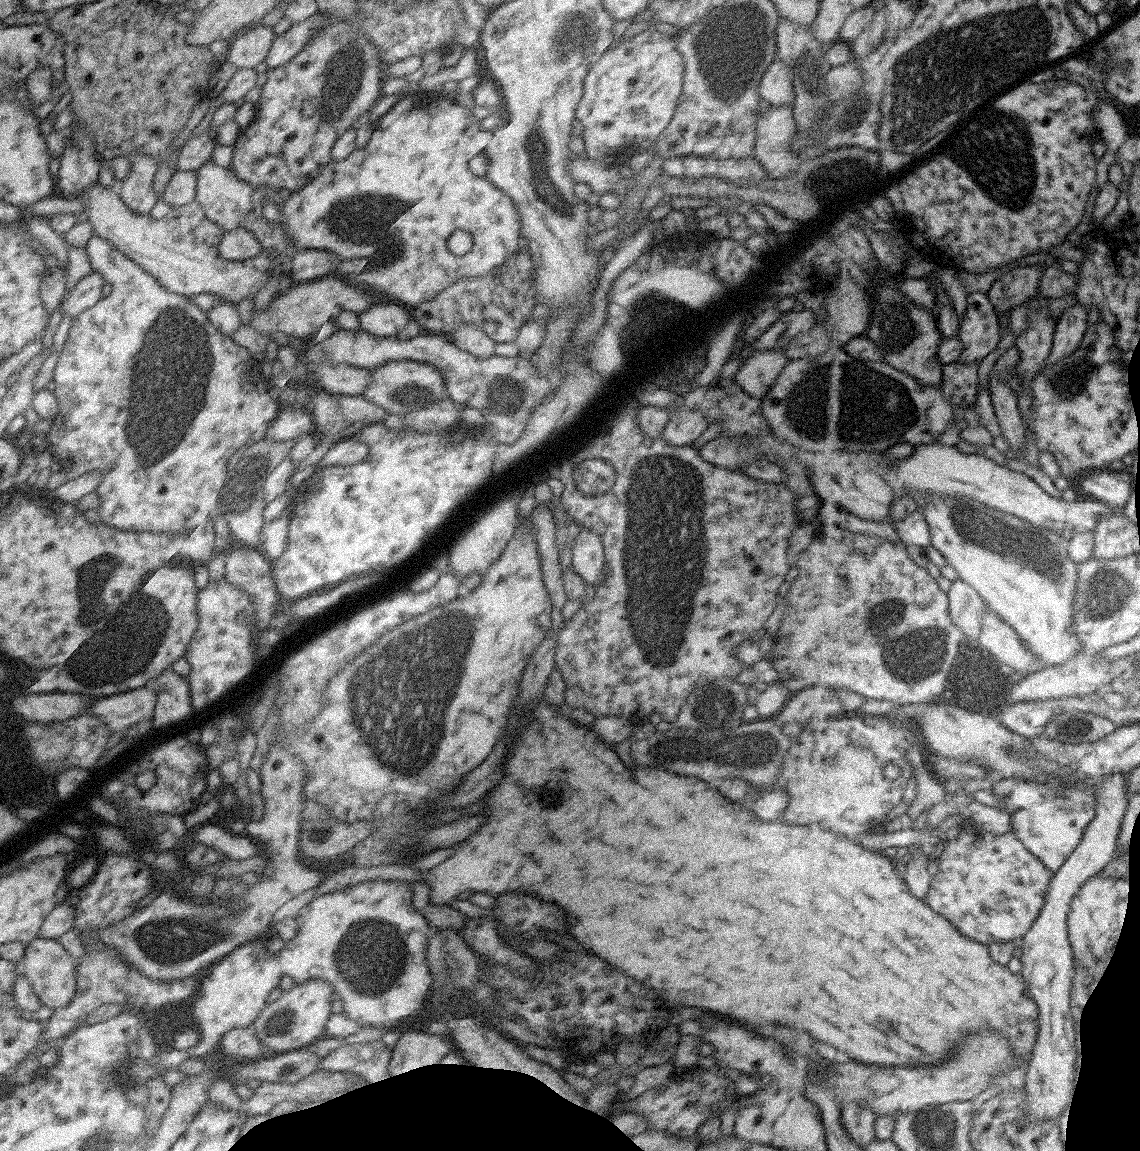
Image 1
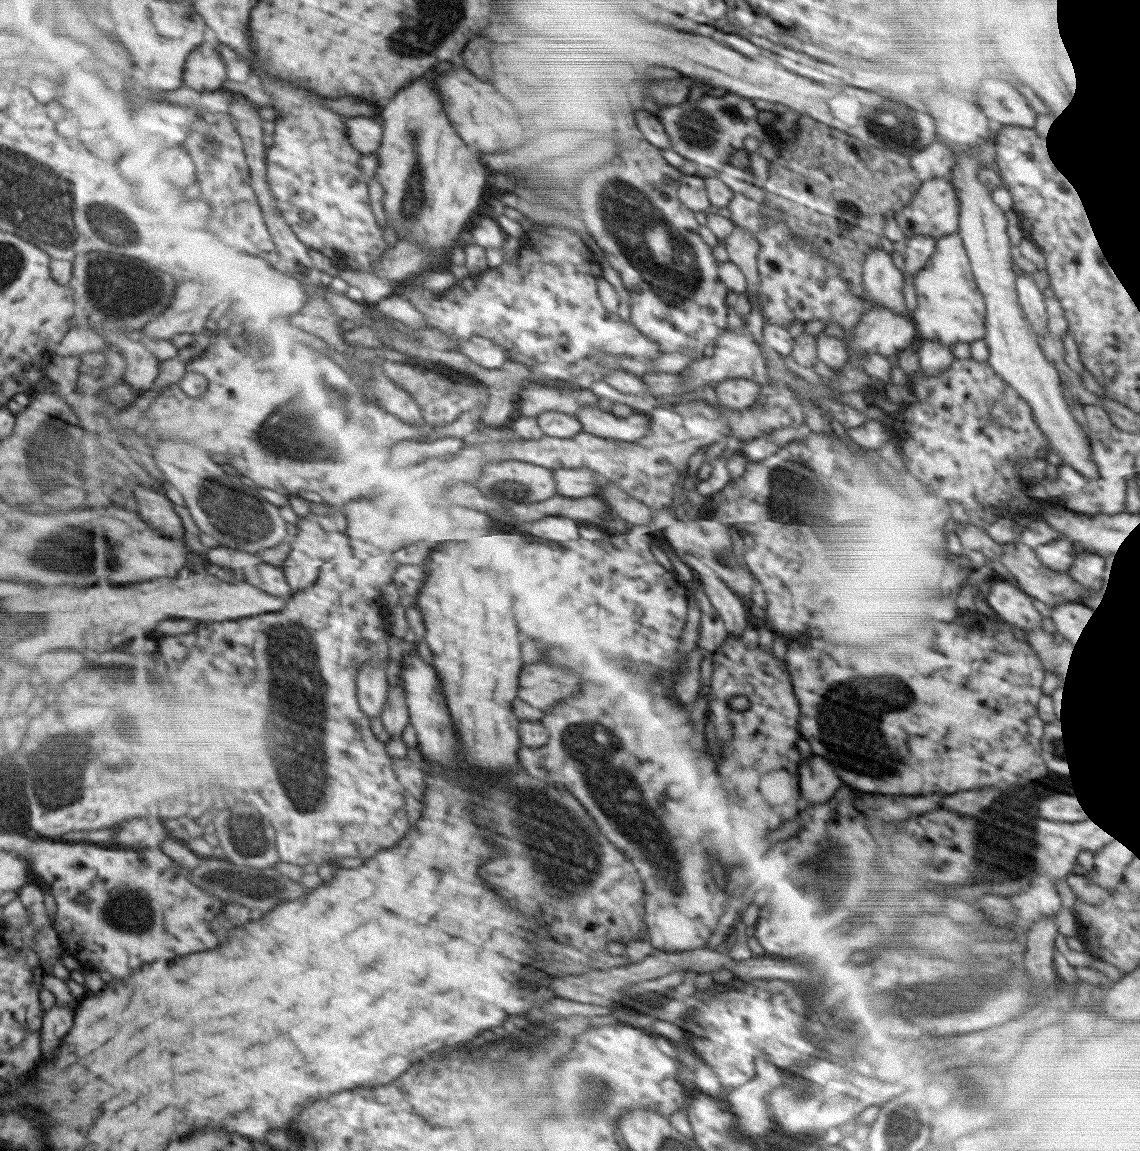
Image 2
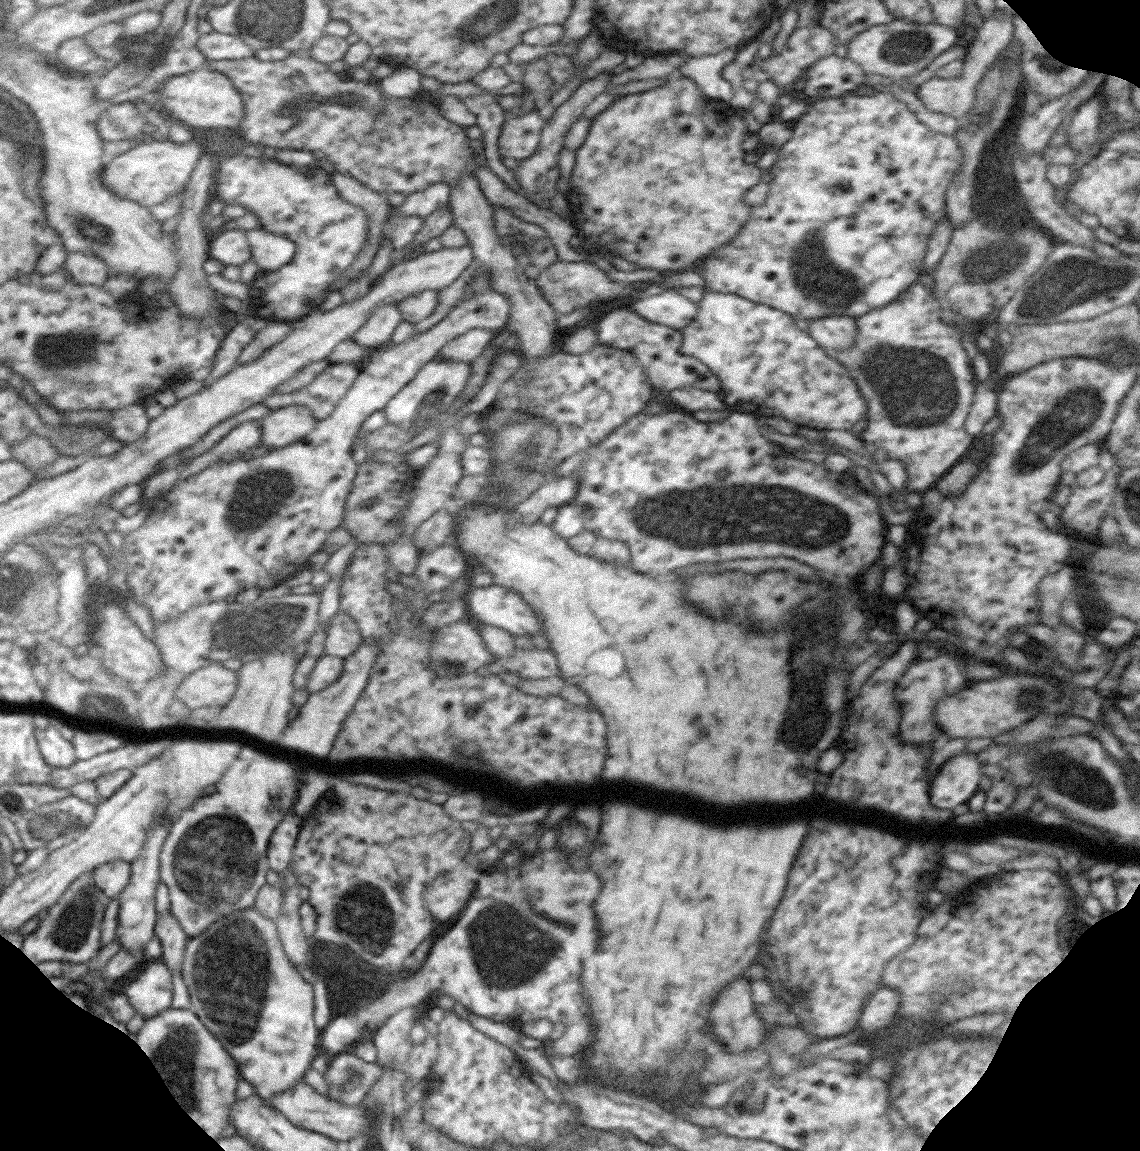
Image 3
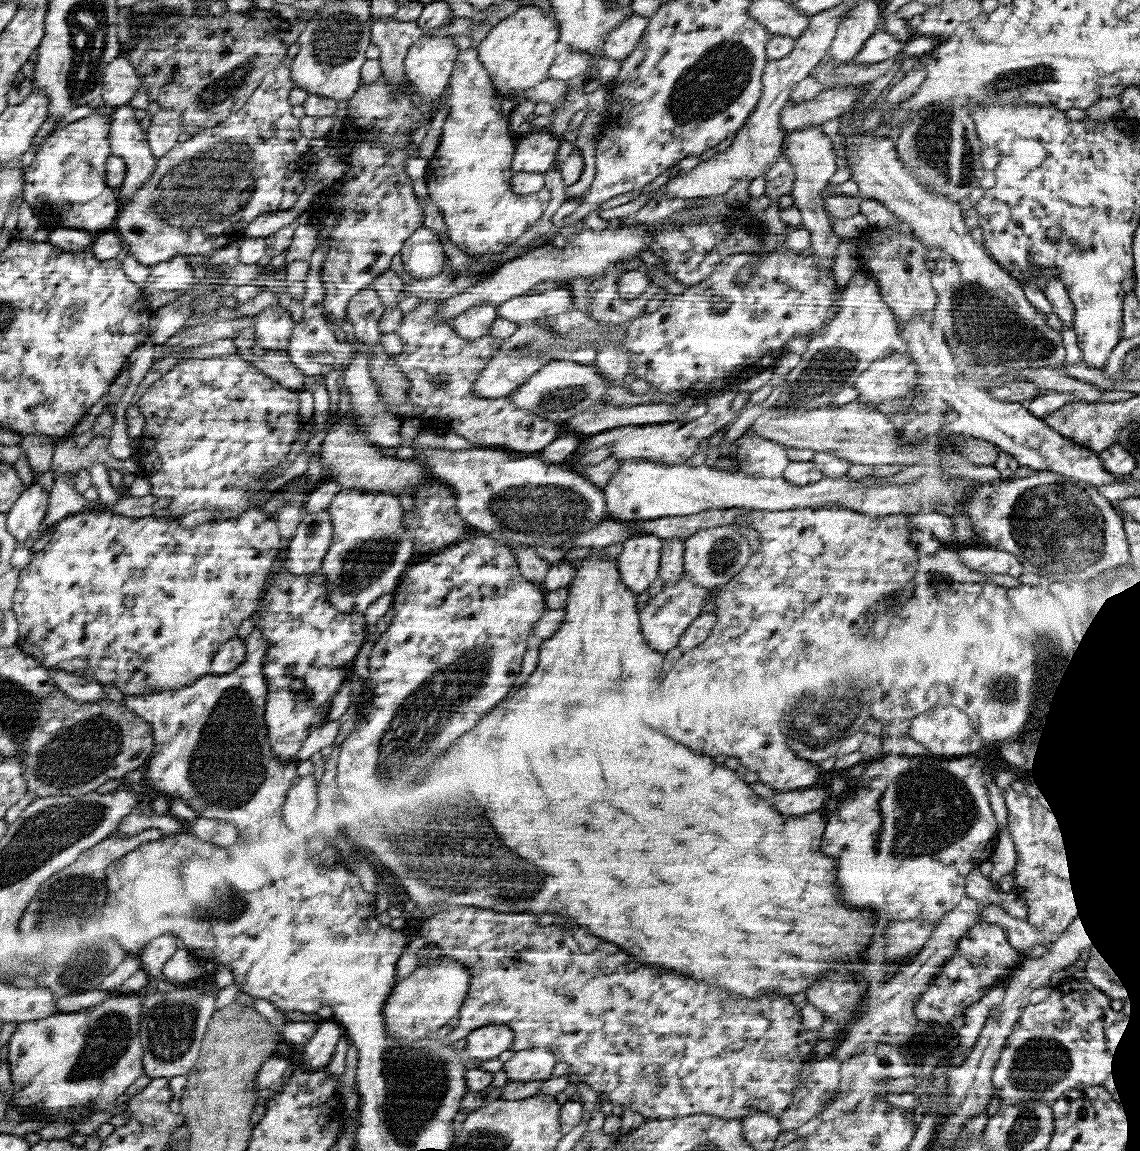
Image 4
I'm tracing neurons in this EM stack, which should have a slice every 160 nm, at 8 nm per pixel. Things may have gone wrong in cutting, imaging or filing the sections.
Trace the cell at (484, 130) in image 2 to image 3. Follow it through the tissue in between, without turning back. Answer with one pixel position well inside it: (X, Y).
(148, 172)

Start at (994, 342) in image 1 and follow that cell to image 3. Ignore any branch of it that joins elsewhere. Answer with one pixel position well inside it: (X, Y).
(57, 753)

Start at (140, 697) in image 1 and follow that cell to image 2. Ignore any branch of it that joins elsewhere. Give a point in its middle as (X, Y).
(876, 810)

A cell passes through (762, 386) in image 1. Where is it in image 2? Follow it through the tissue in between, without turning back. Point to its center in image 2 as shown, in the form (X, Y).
(154, 506)

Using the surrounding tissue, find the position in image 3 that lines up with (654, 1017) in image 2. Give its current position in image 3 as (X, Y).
(914, 628)

